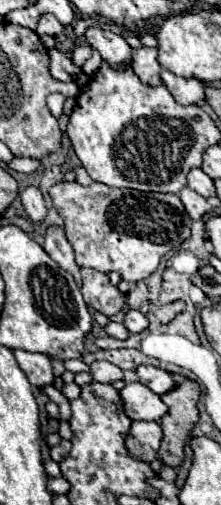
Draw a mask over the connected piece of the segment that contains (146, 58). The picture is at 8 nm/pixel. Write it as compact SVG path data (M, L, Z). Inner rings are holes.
M132 48L132 68L136 76L150 86L158 86L160 80L160 64L158 64L158 50L156 48Z

